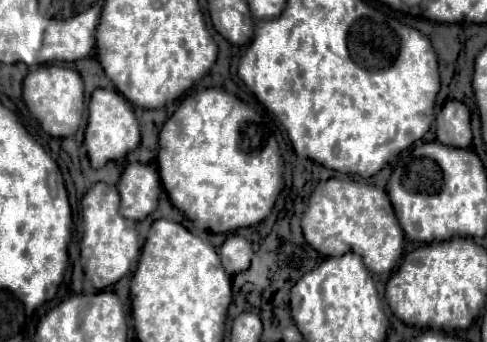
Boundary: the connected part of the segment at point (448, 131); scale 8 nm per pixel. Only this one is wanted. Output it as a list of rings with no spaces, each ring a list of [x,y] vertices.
[[[448,101],[436,117],[436,139],[450,147],[470,147],[470,111],[460,101]]]

